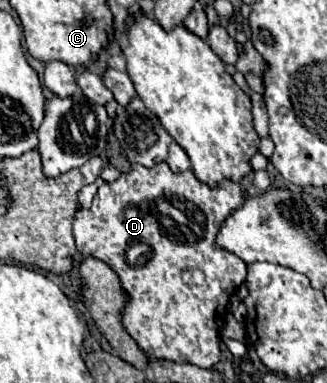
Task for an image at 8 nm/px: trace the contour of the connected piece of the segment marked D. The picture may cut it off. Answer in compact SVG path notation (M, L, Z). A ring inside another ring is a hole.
M157 163L155 167L147 169L143 165L133 165L133 169L129 173L123 173L121 179L117 179L115 183L103 183L95 197L93 197L93 203L89 209L83 209L77 205L77 211L75 211L75 217L73 217L73 237L75 237L75 245L77 245L77 251L83 255L83 257L97 257L101 261L105 261L121 279L121 285L125 289L125 293L129 295L129 303L123 311L123 325L125 329L129 331L129 335L139 343L139 347L143 351L147 351L149 357L157 357L157 359L165 359L165 361L173 361L173 363L191 363L191 365L199 365L199 367L213 367L217 361L219 361L219 333L221 333L221 327L223 327L223 321L225 321L225 313L227 313L227 305L229 305L229 299L231 295L235 295L235 291L239 289L239 285L245 281L247 277L247 265L235 257L233 253L227 253L227 251L221 251L221 249L215 249L215 235L221 227L221 223L225 221L227 215L231 215L235 209L239 209L243 205L245 197L243 197L243 191L241 191L241 185L233 183L233 181L221 181L217 187L209 187L205 183L201 183L193 171L185 171L185 173L173 173L169 169L167 163ZM189 269L199 269L203 275L205 275L205 281L199 281L195 285L189 285L183 281L183 273L189 271Z

